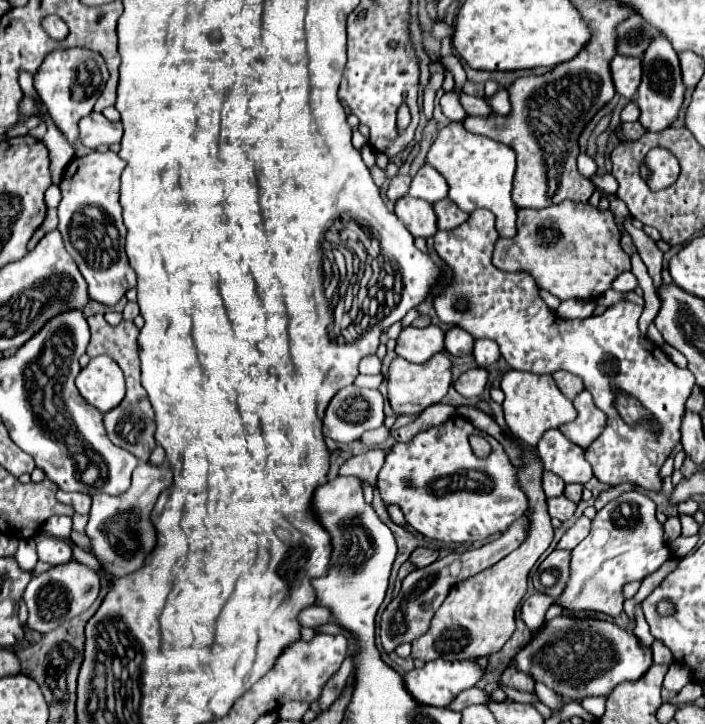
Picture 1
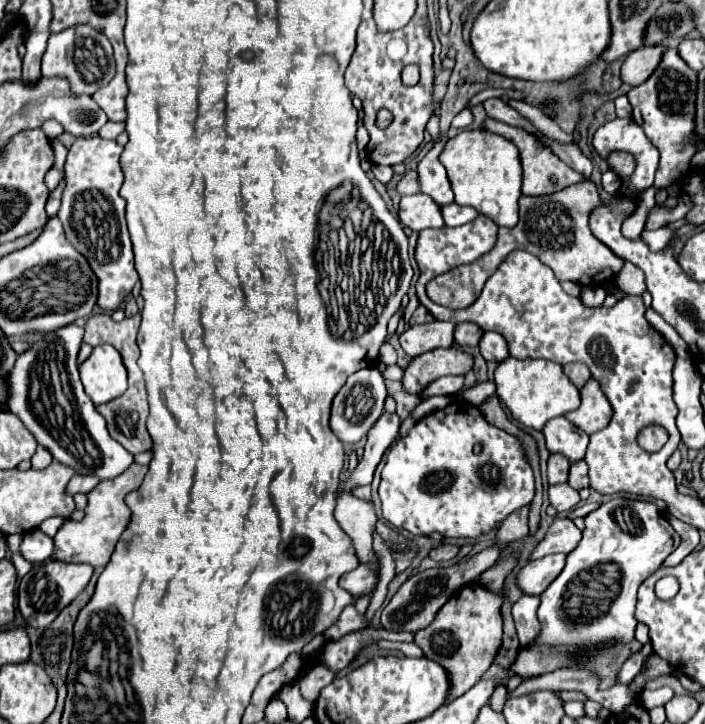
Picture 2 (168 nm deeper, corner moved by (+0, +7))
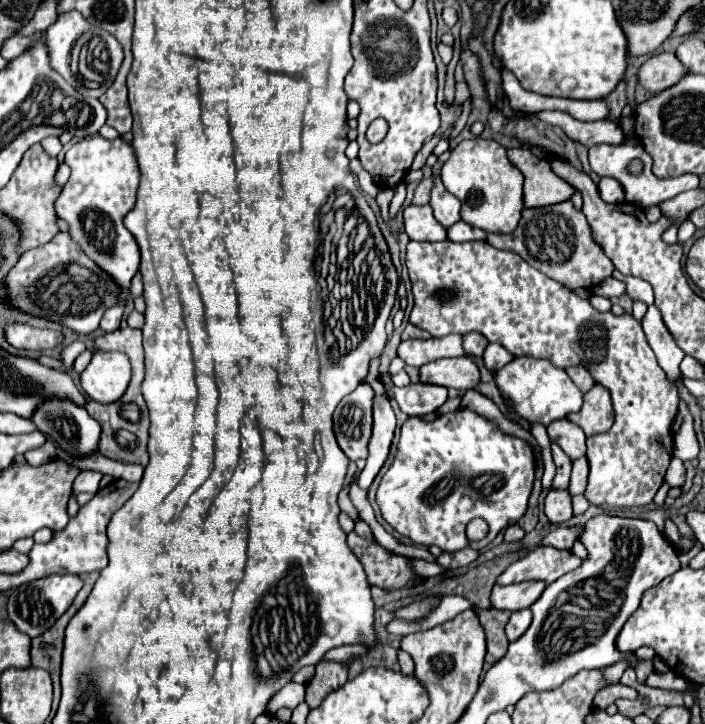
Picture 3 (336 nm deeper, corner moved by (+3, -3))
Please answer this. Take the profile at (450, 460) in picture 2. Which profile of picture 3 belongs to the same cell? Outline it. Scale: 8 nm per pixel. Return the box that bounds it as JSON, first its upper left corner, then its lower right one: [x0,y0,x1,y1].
[377,408,535,552]

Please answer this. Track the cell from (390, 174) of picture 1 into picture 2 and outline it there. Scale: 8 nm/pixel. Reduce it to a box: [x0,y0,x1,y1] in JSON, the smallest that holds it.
[398,172,420,194]

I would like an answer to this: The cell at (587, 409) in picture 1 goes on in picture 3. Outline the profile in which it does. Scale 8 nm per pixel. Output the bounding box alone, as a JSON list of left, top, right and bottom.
[567,384,613,436]

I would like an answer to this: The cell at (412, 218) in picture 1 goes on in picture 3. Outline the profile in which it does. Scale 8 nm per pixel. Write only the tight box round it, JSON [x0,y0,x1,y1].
[403,206,447,242]

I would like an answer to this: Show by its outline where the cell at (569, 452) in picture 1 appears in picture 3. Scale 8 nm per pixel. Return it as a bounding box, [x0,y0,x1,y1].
[547,420,585,460]

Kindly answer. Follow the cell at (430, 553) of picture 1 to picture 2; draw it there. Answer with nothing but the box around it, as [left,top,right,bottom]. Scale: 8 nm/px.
[430,544,460,562]

